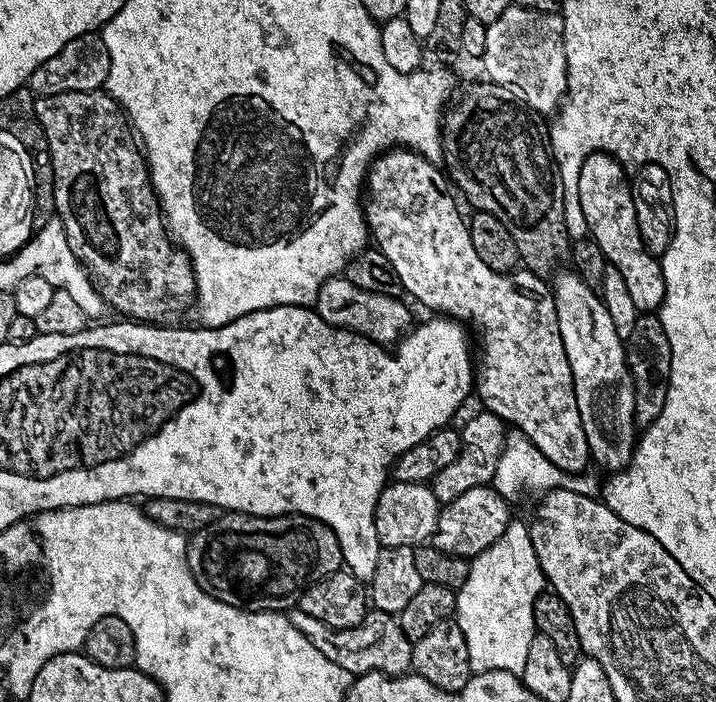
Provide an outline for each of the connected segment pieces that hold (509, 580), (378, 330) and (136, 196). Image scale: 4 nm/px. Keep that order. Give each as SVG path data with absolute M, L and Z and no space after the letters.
M509 519L502 538L471 557L466 582L456 592L454 618L466 636L473 673L491 669L504 669L516 675L523 673L530 642L537 635L532 607L545 588L544 571L534 554L528 524Z
M342 274L330 277L318 290L314 310L330 326L335 328L348 328L357 332L375 344L392 346L413 327L412 312L403 304L403 299L387 296L386 294L370 294L362 286L354 286Z
M106 90L95 92L67 92L66 94L54 94L53 96L36 96L35 113L37 122L41 124L45 132L46 142L49 146L53 176L53 198L55 200L55 215L62 222L66 242L70 242L70 250L79 258L80 263L88 270L89 277L94 281L96 291L104 300L109 309L117 308L121 317L131 318L136 322L172 322L175 316L180 316L184 311L191 309L196 295L196 276L192 273L192 261L187 252L181 250L170 239L170 233L166 227L165 217L162 215L160 202L155 188L152 187L152 173L148 170L148 161L134 129L128 123L124 110L114 97Z

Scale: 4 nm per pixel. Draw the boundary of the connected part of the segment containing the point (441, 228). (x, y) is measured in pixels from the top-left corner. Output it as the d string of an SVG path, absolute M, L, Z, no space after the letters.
M397 146L389 151L380 153L379 156L376 157L375 160L372 162L371 168L368 169L368 174L366 177L366 191L363 193L362 196L362 207L364 209L364 218L368 221L368 230L371 236L371 239L374 241L375 247L379 248L382 254L386 254L386 258L390 258L391 264L394 266L394 270L398 274L398 278L402 282L402 286L404 287L404 292L407 295L412 295L414 299L417 300L420 304L425 304L428 308L433 308L433 313L436 314L447 314L451 319L458 320L463 322L465 325L470 326L472 324L471 331L474 333L476 331L476 336L480 339L480 352L478 348L478 375L475 377L474 380L474 392L475 395L478 397L480 395L480 400L485 409L489 412L493 412L500 420L504 421L505 425L511 426L513 429L520 431L522 434L526 436L550 460L550 462L554 463L555 466L560 467L564 472L569 473L583 473L585 469L589 467L590 464L590 457L588 454L588 443L586 442L586 430L582 430L582 418L578 414L578 402L576 401L576 395L574 394L574 378L572 377L572 371L570 370L570 362L566 358L566 346L562 342L562 334L560 333L560 327L558 326L558 314L556 313L556 297L554 295L553 289L550 287L549 281L545 279L543 276L537 276L536 273L530 272L527 270L513 270L509 273L507 272L495 272L494 270L490 270L490 266L486 266L486 262L482 262L482 258L478 258L478 254L474 250L474 242L470 242L470 234L468 233L468 225L466 223L465 217L462 215L460 217L460 208L456 205L457 197L453 195L451 196L450 193L447 192L444 187L449 187L450 180L447 175L439 167L436 169L437 165L433 163L433 161L428 160L425 156L421 156L419 152L411 151L403 146Z

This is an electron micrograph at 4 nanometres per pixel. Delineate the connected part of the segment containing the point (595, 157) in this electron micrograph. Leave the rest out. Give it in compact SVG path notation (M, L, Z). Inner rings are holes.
M608 153L590 154L586 162L582 162L582 170L578 174L578 202L586 218L588 236L598 242L608 263L622 274L637 313L652 314L664 301L666 282L659 259L644 248L638 230L638 218L634 214L634 188L630 176L624 172L627 172L625 165Z

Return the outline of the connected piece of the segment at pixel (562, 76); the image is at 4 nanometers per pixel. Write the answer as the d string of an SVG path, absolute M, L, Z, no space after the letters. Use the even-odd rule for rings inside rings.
M513 3L486 30L486 50L482 57L487 79L505 84L521 93L537 114L555 113L568 94L568 67L564 49L563 15L526 10Z

